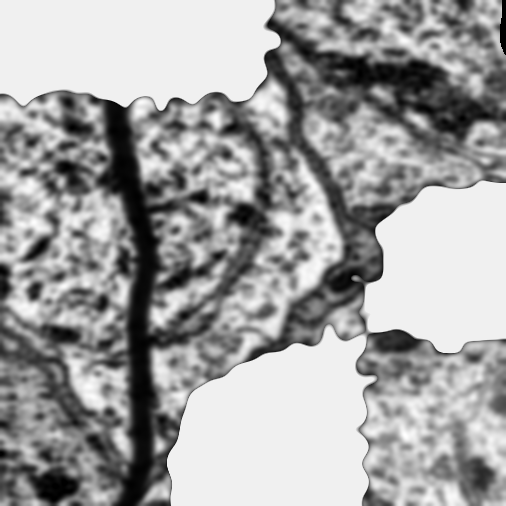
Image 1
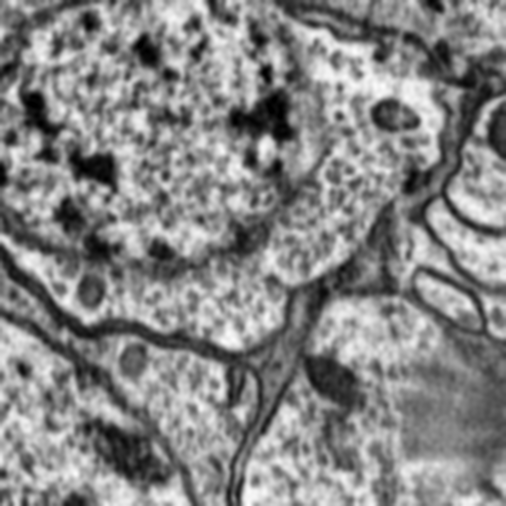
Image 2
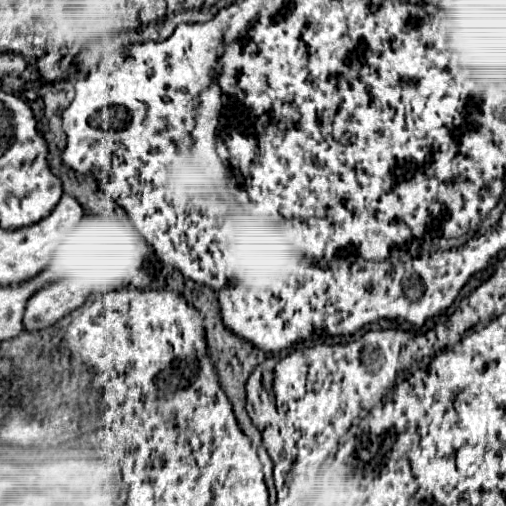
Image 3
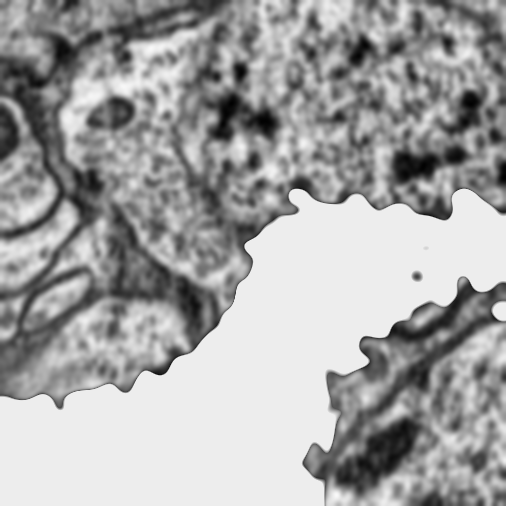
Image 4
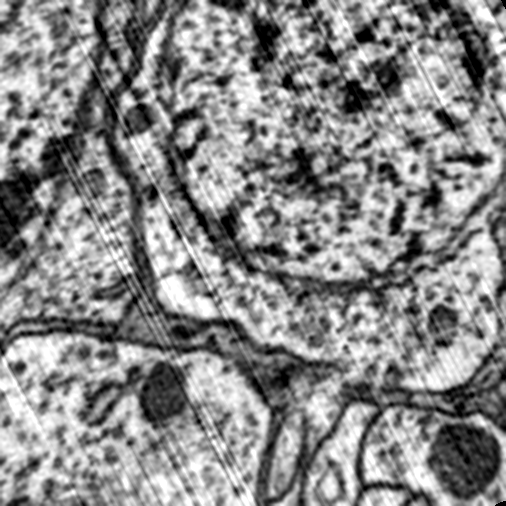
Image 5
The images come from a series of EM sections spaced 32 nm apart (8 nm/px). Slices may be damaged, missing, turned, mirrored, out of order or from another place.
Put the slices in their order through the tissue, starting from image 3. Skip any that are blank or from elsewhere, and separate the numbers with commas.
3, 2, 4, 5, 1

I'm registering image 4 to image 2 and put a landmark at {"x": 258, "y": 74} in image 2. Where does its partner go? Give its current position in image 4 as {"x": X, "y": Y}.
{"x": 247, "y": 74}

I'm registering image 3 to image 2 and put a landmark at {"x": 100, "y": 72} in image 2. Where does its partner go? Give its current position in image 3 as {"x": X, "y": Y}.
{"x": 405, "y": 72}

